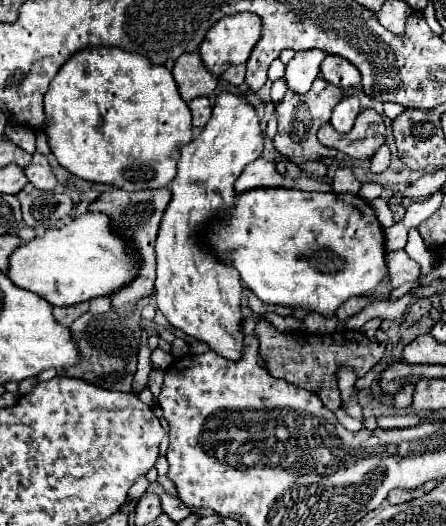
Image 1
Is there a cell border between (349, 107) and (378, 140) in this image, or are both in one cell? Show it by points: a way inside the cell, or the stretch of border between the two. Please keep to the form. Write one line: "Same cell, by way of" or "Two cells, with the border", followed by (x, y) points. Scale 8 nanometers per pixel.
Two cells, with the border (329, 123), (339, 133), (348, 133), (354, 127), (356, 118), (360, 115), (360, 112), (362, 112), (363, 109)

